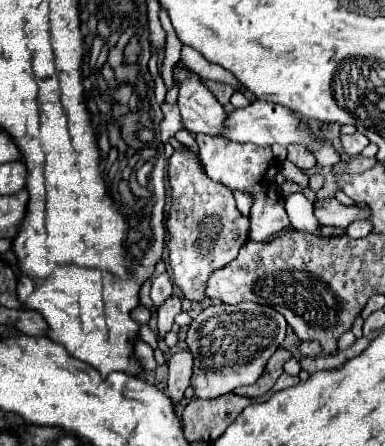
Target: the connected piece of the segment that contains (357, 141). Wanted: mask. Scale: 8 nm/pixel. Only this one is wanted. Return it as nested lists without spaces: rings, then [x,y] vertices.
[[[355,132],[351,136],[341,136],[341,142],[343,142],[343,152],[347,156],[357,156],[363,152],[363,148],[369,144],[369,140],[361,134],[361,132]]]

